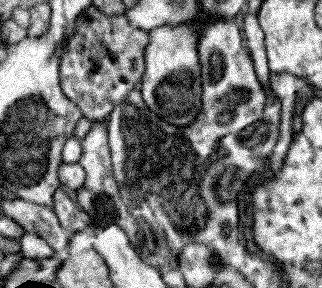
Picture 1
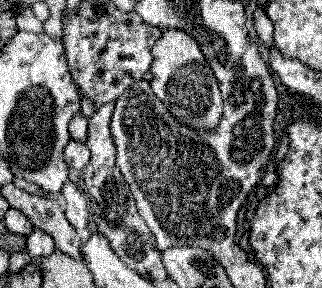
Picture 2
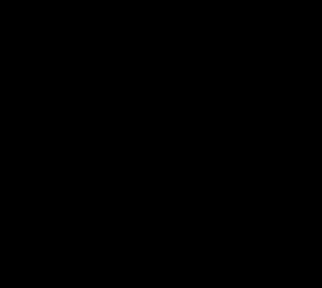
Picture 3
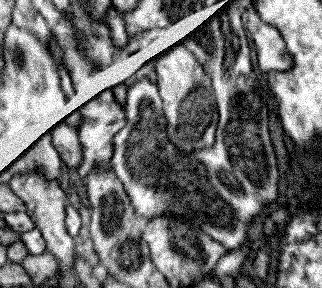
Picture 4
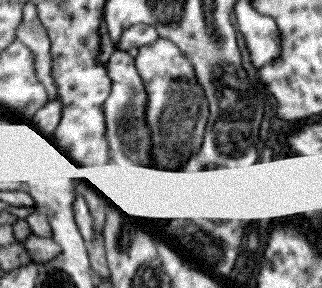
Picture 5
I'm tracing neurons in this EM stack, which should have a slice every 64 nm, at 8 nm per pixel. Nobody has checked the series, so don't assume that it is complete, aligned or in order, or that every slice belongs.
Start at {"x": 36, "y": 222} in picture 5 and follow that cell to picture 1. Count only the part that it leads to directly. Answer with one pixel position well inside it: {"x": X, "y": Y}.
{"x": 35, "y": 247}

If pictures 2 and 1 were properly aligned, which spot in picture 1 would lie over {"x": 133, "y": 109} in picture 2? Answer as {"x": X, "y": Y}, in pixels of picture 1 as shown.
{"x": 127, "y": 116}

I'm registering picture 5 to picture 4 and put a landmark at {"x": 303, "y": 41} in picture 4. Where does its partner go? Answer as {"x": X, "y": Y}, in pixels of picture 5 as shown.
{"x": 303, "y": 34}

